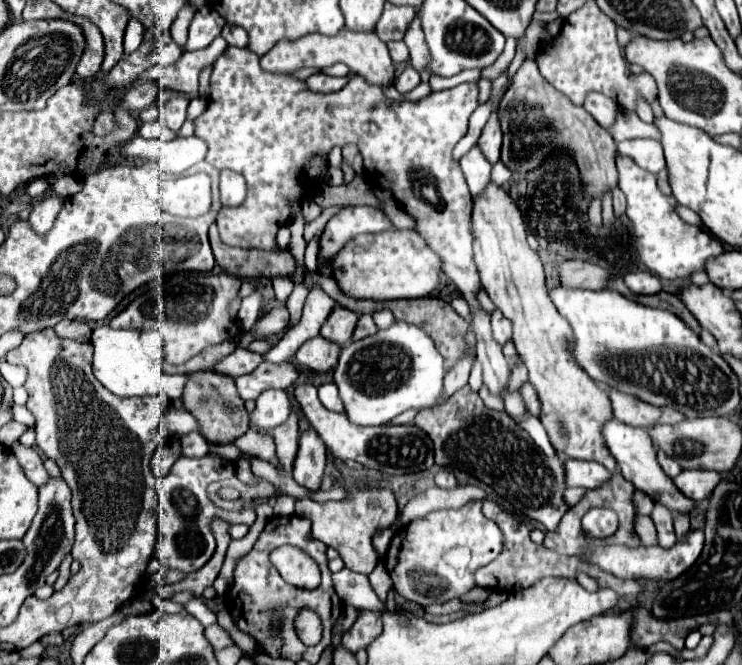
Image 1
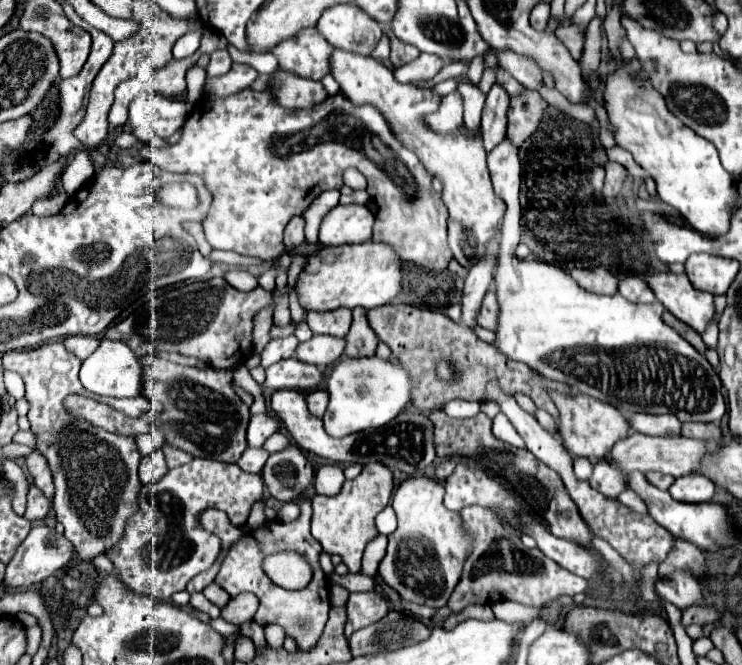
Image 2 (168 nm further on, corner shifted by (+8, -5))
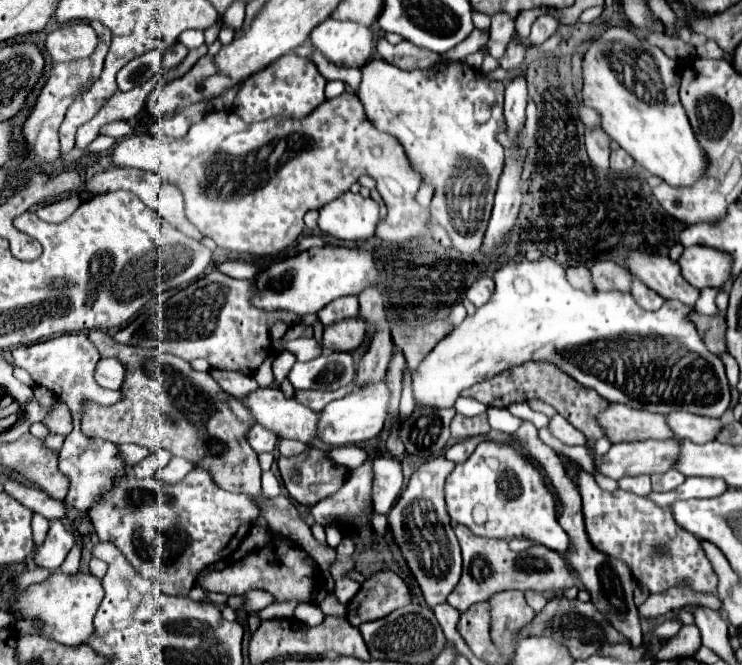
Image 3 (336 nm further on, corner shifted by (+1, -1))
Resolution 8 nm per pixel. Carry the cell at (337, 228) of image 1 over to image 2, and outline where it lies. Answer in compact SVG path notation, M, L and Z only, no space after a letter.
M335 206L321 222L319 242L323 246L359 244L371 240L373 214L367 206Z

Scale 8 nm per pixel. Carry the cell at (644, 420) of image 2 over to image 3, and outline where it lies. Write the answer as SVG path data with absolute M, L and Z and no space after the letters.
M672 412L666 418L678 438L688 438L696 444L716 440L716 436L724 426L720 418L704 418L696 414L684 414L684 412Z

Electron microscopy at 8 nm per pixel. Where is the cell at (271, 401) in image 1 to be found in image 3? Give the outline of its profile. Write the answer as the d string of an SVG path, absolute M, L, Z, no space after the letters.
M252 424L250 430L248 430L248 434L246 434L246 438L248 438L248 444L252 446L252 450L256 454L272 452L276 448L276 442L278 442L278 438L270 430L266 430L264 426L260 426L260 424Z

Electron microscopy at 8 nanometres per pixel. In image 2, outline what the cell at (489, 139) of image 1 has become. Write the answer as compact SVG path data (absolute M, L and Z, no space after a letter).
M495 84L487 94L481 118L481 138L487 152L493 150L505 138L507 106L509 106L509 94Z

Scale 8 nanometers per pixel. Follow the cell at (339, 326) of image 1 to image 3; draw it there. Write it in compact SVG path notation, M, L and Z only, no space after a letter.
M336 298L336 302L330 302L328 306L324 306L324 310L318 312L318 318L324 326L354 316L358 316L358 298Z

